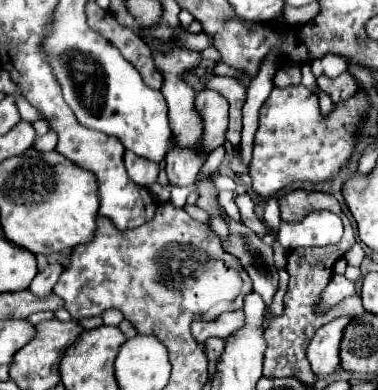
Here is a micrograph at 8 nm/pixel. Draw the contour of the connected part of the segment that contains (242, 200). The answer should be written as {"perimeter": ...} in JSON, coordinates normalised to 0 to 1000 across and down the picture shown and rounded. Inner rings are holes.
{"perimeter":[[[632,497],[632,503],[622,508],[622,523],[627,523],[632,544],[638,544],[638,564],[643,564],[643,574],[659,579],[669,595],[680,595],[690,610],[706,605],[706,585],[701,585],[701,574],[675,554],[675,523],[669,523],[669,513],[664,513],[653,497]]]}

